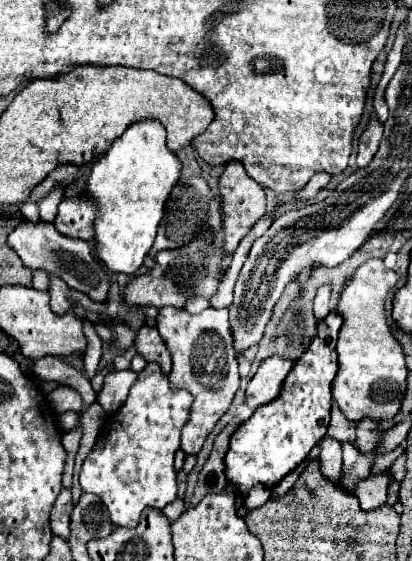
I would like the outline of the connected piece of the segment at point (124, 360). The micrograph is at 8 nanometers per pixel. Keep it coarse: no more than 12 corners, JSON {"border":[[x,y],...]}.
{"border":[[129,348],[125,354],[115,356],[113,370],[130,368],[135,350]]}

